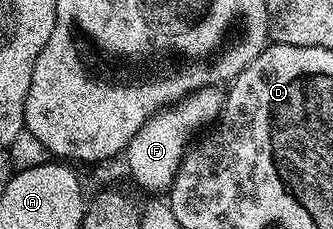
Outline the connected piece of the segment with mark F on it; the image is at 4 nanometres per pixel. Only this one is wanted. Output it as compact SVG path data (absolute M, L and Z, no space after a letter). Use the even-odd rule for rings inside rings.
M203 90L195 92L193 96L186 96L173 106L167 106L162 111L154 113L148 122L144 122L144 126L140 126L140 130L134 135L124 153L124 159L126 159L127 166L130 167L131 174L134 175L135 182L150 192L165 193L169 190L178 176L182 157L191 147L190 135L197 128L205 129L207 126L213 125L222 115L223 103L224 96L221 91Z

